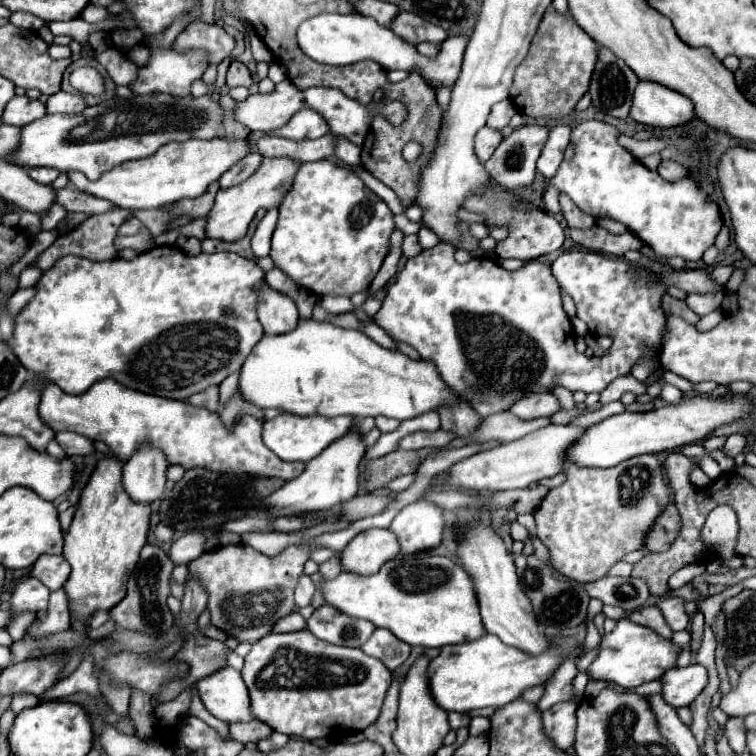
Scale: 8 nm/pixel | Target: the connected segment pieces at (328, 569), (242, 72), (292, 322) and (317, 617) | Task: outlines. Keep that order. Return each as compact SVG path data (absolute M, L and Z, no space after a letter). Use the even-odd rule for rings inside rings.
M335 554L331 560L327 560L325 564L319 566L319 574L323 576L323 580L333 580L335 576L339 576L341 566L339 566L339 554Z
M233 60L229 70L227 70L227 86L231 86L231 88L235 88L235 86L251 86L251 82L253 82L253 78L251 78L247 66L241 64L239 60Z
M267 284L261 286L257 314L265 334L287 334L299 324L295 302L289 296L271 290Z
M323 604L307 620L307 630L311 630L319 640L325 640L329 644L361 648L371 638L375 624L369 620L347 616L335 606Z

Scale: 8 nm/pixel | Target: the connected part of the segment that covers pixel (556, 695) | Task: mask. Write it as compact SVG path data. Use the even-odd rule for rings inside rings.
M565 660L559 670L553 674L551 682L547 684L547 690L543 694L543 698L537 702L537 710L545 712L549 706L569 700L571 698L571 682L577 674L577 666L575 660Z

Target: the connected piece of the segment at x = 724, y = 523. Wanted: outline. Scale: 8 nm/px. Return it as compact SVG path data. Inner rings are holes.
M718 507L707 517L705 528L703 528L703 538L707 544L717 546L719 558L733 570L743 566L741 560L737 560L733 546L737 538L738 521L734 510L729 507Z

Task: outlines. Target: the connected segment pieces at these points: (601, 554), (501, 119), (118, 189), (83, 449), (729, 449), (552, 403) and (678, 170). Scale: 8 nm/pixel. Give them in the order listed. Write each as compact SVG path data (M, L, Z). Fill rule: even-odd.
M629 458L613 468L567 468L567 480L559 488L553 488L541 502L541 508L533 512L537 522L539 540L549 548L553 566L567 578L593 582L603 578L605 572L619 562L627 552L643 546L643 538L661 514L661 510L671 502L667 480L657 472L643 472L643 458Z
M509 98L503 100L503 102L497 102L497 104L493 106L491 114L489 114L487 126L493 128L493 130L503 130L503 128L509 124L509 120L511 120L511 116L513 116L515 112L517 112L517 110L515 110L515 106L511 104Z
M187 140L187 142L173 142L159 148L155 156L129 160L113 166L109 172L103 172L97 180L89 180L81 172L67 172L69 184L75 190L87 192L91 196L109 200L111 204L127 210L149 210L161 208L165 204L177 202L181 198L197 198L205 192L205 188L219 180L219 176L229 170L237 160L249 154L251 148L245 140Z
M57 432L55 440L61 444L61 448L65 450L67 456L75 456L75 454L91 454L93 452L93 442L81 434L73 434L73 432Z
M731 434L721 450L725 452L725 456L735 458L735 456L745 448L745 446L747 446L747 438L745 438L743 434Z
M545 392L539 396L527 396L525 400L519 400L509 408L511 414L515 414L521 420L535 420L535 418L549 418L559 410L557 398L553 392Z
M669 160L669 162L661 162L659 168L657 168L657 172L659 172L665 180L669 180L669 182L679 180L679 178L683 178L683 176L687 174L687 170L685 170L679 162L673 162L673 160Z

